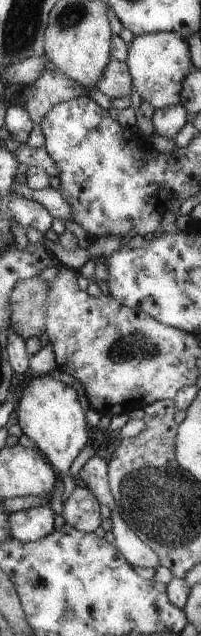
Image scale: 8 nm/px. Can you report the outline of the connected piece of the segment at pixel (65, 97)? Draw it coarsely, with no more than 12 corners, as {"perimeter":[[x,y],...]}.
{"perimeter":[[58,71],[32,82],[22,108],[39,124],[54,106],[88,94]]}

